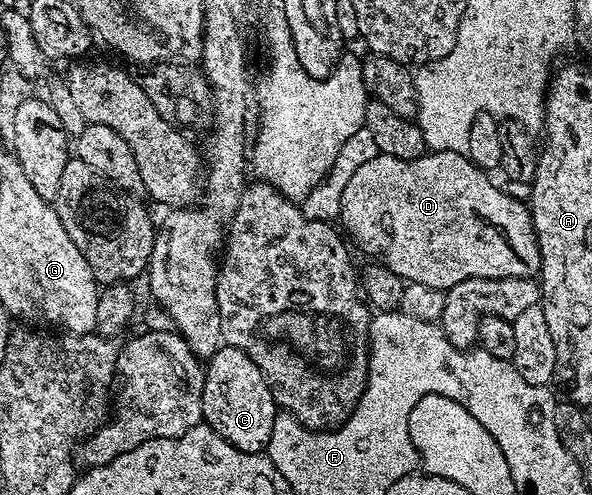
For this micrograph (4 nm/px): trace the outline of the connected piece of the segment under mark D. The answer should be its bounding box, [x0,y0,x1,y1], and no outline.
[338,151,541,293]

